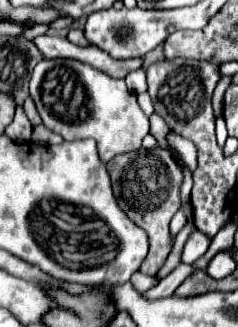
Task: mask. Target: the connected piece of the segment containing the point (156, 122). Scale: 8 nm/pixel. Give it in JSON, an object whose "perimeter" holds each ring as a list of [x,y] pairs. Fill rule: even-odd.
{"perimeter":[[[153,113],[153,115],[151,115],[151,135],[157,139],[157,143],[159,143],[161,147],[165,147],[165,145],[163,145],[163,139],[165,139],[167,131],[169,131],[169,127],[167,127],[165,119],[163,119],[161,115]]]}

